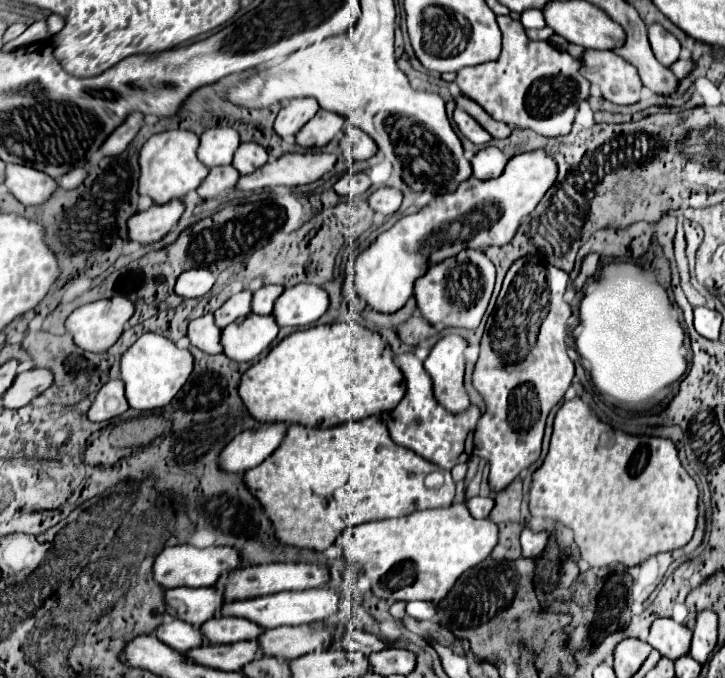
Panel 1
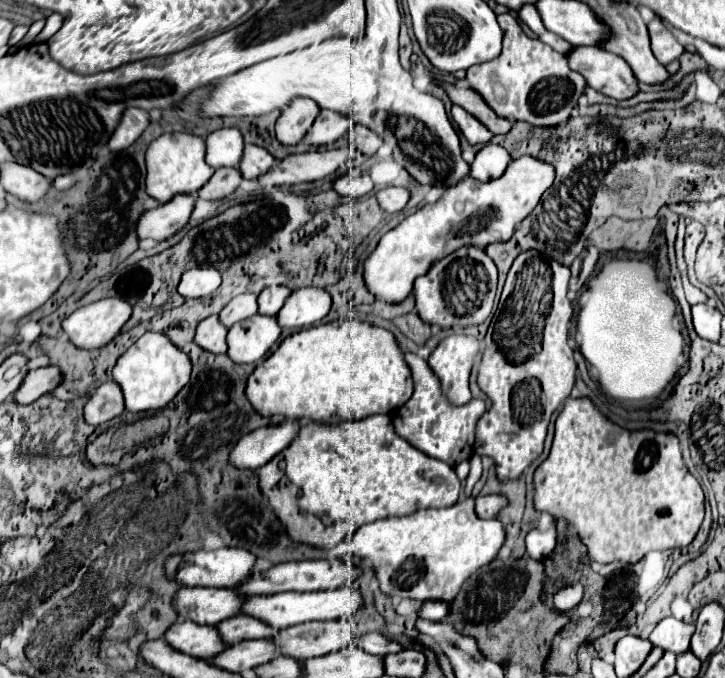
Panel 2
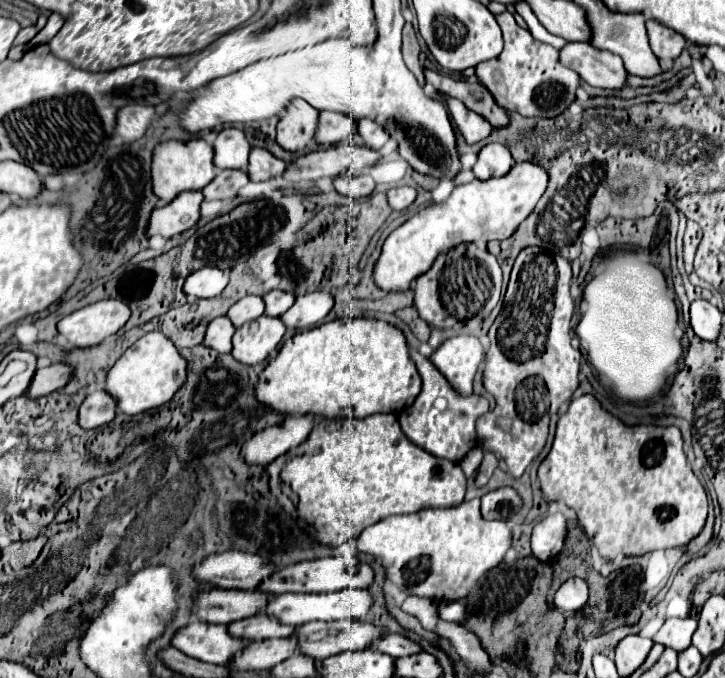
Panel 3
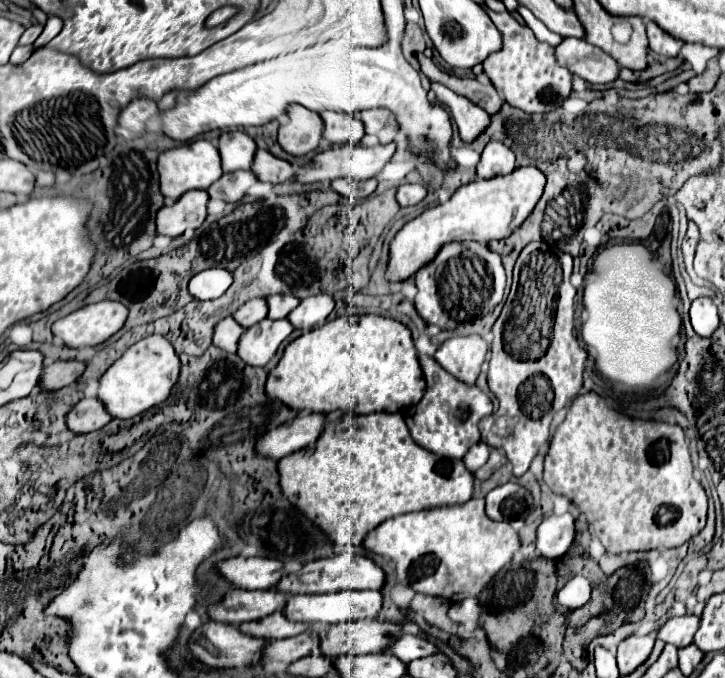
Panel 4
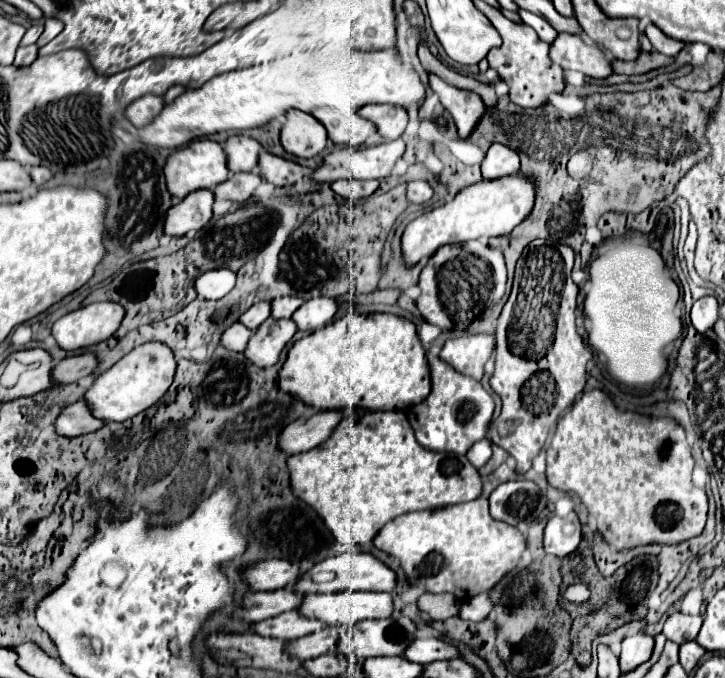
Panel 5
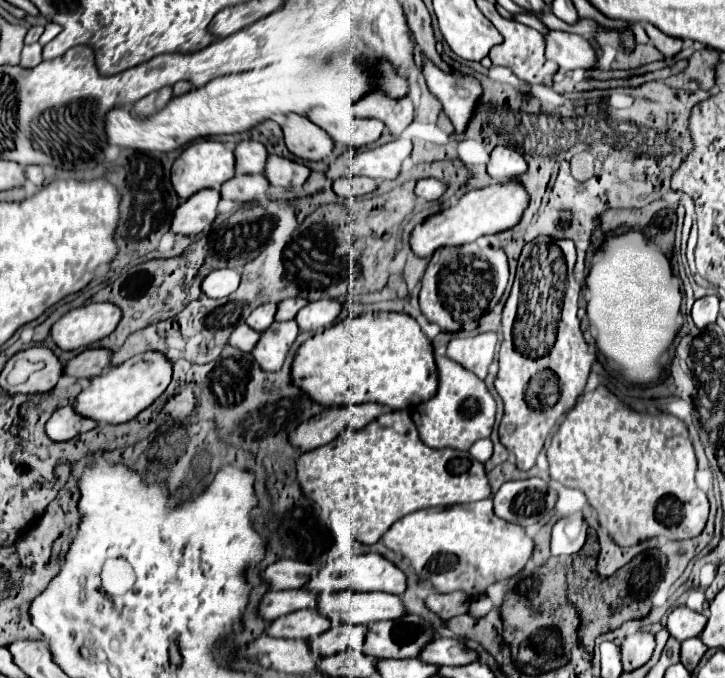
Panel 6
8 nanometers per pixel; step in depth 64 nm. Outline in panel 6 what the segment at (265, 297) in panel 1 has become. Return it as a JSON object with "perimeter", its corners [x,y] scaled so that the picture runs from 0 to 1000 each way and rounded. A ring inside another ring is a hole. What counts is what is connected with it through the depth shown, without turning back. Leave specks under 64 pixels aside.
{"perimeter":[[[397,440],[397,442],[389,442],[383,448],[383,457],[381,457],[381,472],[403,472],[408,466],[408,460],[425,448],[419,440]]]}

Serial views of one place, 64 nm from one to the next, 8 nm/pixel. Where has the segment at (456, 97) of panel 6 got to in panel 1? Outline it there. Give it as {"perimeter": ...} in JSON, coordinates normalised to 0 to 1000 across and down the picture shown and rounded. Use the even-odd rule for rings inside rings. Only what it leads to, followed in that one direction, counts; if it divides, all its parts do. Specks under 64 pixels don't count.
{"perimeter":[[[637,159],[626,162],[626,180],[632,186],[632,192],[654,212],[673,212],[679,206],[679,201],[648,171],[643,168]]]}

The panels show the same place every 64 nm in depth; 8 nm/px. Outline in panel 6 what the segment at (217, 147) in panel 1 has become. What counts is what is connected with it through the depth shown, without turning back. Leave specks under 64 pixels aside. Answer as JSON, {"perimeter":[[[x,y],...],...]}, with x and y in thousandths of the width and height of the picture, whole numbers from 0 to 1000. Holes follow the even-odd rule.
{"perimeter":[[[331,206],[323,215],[326,227],[326,254],[328,257],[353,257],[364,254],[364,242],[370,233],[370,224],[364,212],[350,209],[350,206]]]}

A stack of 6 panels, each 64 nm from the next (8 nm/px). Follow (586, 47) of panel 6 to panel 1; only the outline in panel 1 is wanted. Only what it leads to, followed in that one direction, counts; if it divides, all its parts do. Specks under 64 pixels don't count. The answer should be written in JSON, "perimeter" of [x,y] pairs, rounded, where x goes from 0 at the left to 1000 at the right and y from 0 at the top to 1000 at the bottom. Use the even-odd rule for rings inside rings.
{"perimeter":[[[808,74],[803,94],[806,112],[828,130],[836,147],[855,156],[883,150],[883,112],[858,83],[841,74]]]}

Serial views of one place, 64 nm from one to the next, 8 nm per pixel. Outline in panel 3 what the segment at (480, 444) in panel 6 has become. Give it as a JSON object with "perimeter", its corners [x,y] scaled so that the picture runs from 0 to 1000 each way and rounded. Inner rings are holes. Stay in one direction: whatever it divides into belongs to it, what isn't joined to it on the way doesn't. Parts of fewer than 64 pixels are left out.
{"perimeter":[[[657,658],[657,661],[654,661],[651,667],[646,667],[646,673],[634,681],[634,690],[637,690],[637,696],[640,696],[640,702],[643,702],[643,705],[651,705],[651,702],[654,702],[654,693],[662,687],[665,673],[668,673],[665,661],[662,661],[662,658]]]}

